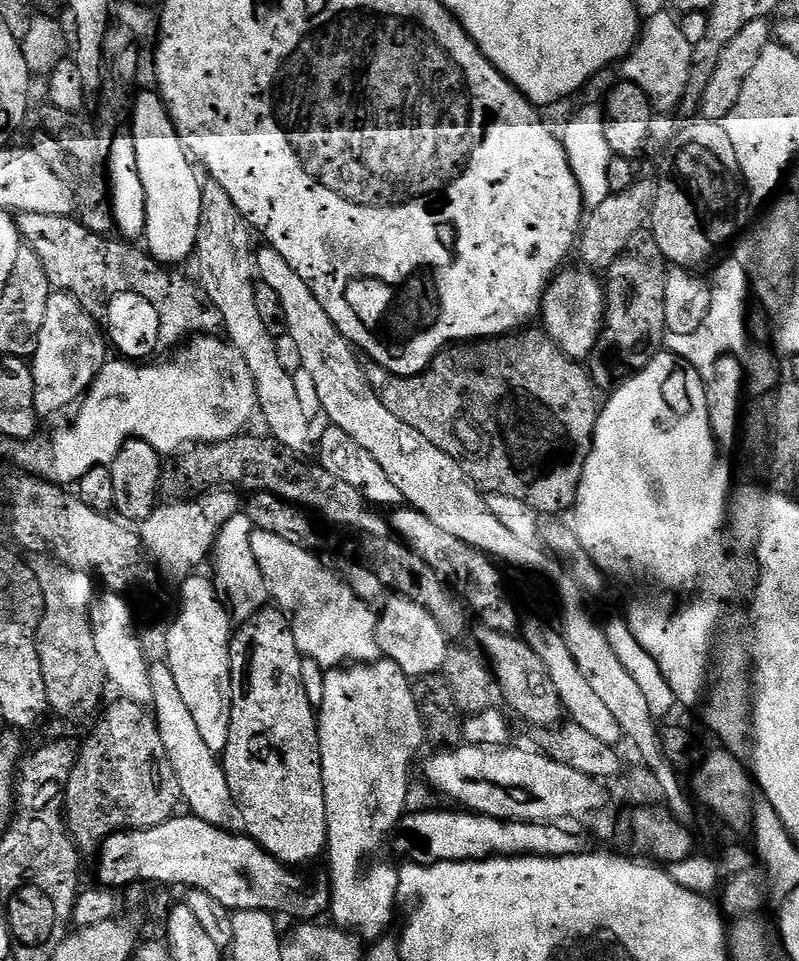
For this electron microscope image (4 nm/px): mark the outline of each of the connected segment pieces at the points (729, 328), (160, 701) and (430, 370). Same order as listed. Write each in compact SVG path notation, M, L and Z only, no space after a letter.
M725 259L715 265L712 274L713 276L710 276L712 293L708 299L708 309L702 318L702 326L698 326L694 334L671 334L666 340L667 351L673 356L680 357L689 368L694 368L701 374L715 368L716 363L724 356L738 352L738 346L746 342L746 325L749 323L747 322L748 296L750 300L748 272L740 265L739 259Z
M153 663L149 667L149 680L153 686L151 707L154 709L154 721L161 734L164 747L163 759L172 767L171 779L176 781L179 795L188 803L187 811L193 816L202 818L202 822L210 822L217 826L227 825L227 820L234 816L232 795L226 782L223 763L212 753L202 739L198 726L194 723L186 704L182 702L182 694L178 694L174 674L167 663Z
M517 330L506 336L449 346L417 376L395 376L375 366L365 367L364 376L382 406L455 460L481 493L518 499L525 509L537 513L567 513L575 505L584 463L592 451L598 392L587 371L565 355L543 331L528 331Z

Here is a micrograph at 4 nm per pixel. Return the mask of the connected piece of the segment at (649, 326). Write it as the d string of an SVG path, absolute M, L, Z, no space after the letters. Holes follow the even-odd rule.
M641 234L628 243L628 248L606 270L606 299L612 304L610 308L610 328L608 338L614 342L624 358L628 369L633 374L646 367L654 354L661 351L666 340L664 326L664 274L666 261L664 255L651 235ZM618 332L618 334L614 334ZM624 332L624 334L620 334Z

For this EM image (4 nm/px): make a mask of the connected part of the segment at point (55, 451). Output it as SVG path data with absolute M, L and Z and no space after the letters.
M208 334L189 339L186 347L188 349L180 358L181 364L148 362L141 366L124 358L109 359L96 375L96 381L79 401L75 409L76 417L69 428L58 429L52 440L33 438L11 445L12 460L20 467L17 469L47 480L50 484L72 486L82 478L82 474L86 474L86 470L111 465L112 459L127 440L146 442L161 454L176 454L185 446L217 444L220 440L241 435L247 429L244 427L251 422L252 416L254 420L258 412L256 387L242 354L238 354L238 350L227 339Z

